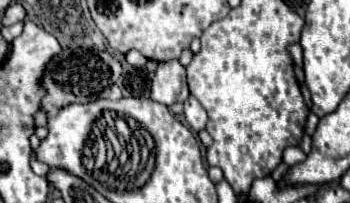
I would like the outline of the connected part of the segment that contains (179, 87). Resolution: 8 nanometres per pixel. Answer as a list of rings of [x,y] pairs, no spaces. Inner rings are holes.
[[[180,60],[160,62],[152,80],[150,98],[160,104],[172,106],[174,102],[184,102],[188,96],[190,90],[186,84],[186,70]]]

